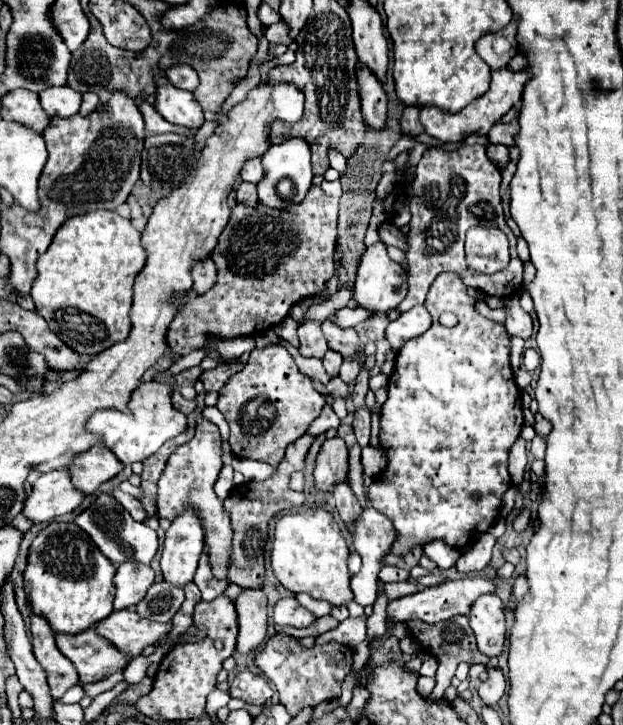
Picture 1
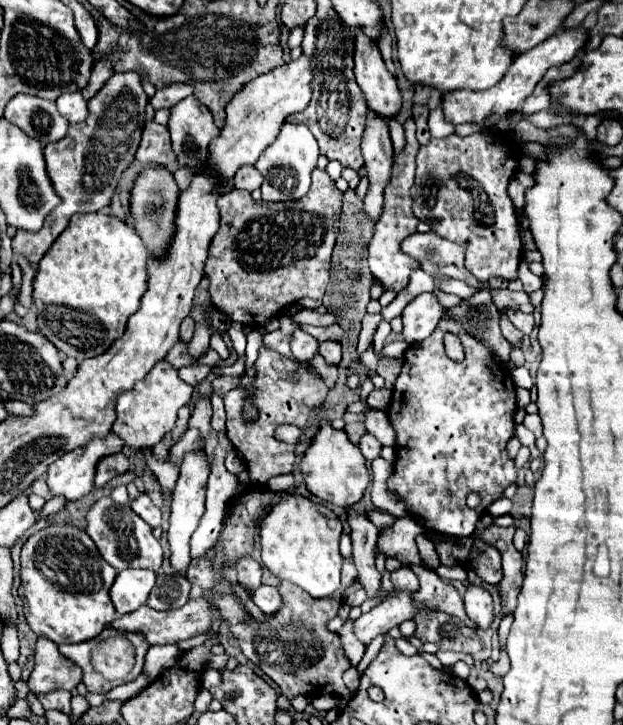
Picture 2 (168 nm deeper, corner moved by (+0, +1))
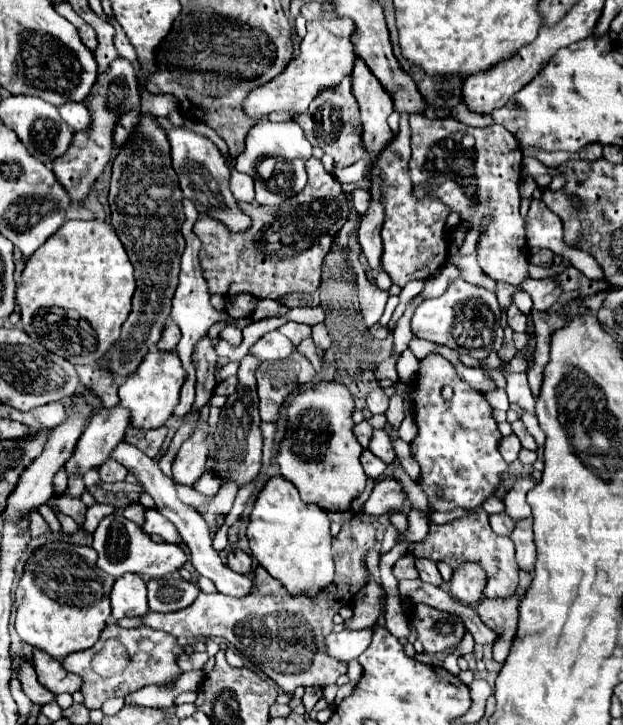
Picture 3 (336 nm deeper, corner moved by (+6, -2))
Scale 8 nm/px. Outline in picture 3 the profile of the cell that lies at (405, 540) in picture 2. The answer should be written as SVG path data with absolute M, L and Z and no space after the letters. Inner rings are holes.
M413 555L413 563L415 563L415 567L417 567L417 573L419 573L419 579L421 579L421 581L431 583L431 585L441 585L441 583L443 583L443 579L441 579L441 575L439 575L439 571L437 571L435 561Z

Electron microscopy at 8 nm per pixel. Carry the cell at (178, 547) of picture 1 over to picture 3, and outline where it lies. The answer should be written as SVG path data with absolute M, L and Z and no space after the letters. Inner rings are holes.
M207 425L197 429L179 449L173 461L173 481L195 489L195 483L205 473L207 463Z

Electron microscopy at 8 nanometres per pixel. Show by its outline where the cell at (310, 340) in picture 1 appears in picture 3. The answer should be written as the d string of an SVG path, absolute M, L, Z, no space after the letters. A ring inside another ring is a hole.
M271 331L267 335L263 335L253 347L251 347L251 355L255 355L259 361L277 361L277 359L287 359L289 355L293 355L297 347L293 347L293 343L289 343L289 339L285 339L285 335L281 335L279 331Z

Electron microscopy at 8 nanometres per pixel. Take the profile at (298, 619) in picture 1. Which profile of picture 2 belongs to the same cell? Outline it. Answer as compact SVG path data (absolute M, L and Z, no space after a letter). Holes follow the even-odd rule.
M261 584L257 588L249 588L247 590L251 600L255 602L255 606L259 610L263 610L265 614L273 614L279 610L279 604L281 604L281 596L277 592L275 586L269 586L269 584Z

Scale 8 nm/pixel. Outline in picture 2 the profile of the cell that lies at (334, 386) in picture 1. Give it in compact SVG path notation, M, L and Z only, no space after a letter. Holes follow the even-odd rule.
M317 354L317 356L311 360L311 366L323 376L323 380L325 380L325 384L327 384L329 388L335 386L335 382L337 382L337 364L329 364L329 362L323 360L321 354Z

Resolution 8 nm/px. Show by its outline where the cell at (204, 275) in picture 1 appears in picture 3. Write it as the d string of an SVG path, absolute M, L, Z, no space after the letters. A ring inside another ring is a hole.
M183 199L183 211L185 211L185 223L183 223L183 237L185 237L186 247L181 257L181 275L179 275L179 287L177 287L177 293L173 297L173 311L171 311L171 319L179 325L183 337L177 345L177 353L179 353L179 359L187 371L187 379L181 387L181 401L179 405L175 407L175 415L187 415L191 411L191 405L193 405L193 399L195 399L195 367L193 367L193 347L203 339L207 337L207 331L209 327L219 321L219 319L225 319L221 313L217 313L211 303L209 303L209 291L207 291L207 283L201 275L201 268L198 259L198 254L201 248L201 241L193 233L193 225L199 217L197 209L193 207L193 203L189 203L189 199Z

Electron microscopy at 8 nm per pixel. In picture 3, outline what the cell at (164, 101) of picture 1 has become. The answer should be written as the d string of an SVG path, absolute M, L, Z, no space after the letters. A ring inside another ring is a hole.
M175 127L175 129L167 131L167 139L171 145L173 169L179 177L183 195L189 201L193 201L193 205L197 207L199 213L207 213L207 215L223 221L231 231L245 231L251 221L247 215L241 213L235 197L229 191L229 185L227 185L229 183L229 167L227 167L225 157L217 149L217 145L209 137L195 133L191 129L185 129L185 127Z

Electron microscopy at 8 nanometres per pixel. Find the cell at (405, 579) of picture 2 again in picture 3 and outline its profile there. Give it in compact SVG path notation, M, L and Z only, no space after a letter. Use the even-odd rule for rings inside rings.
M403 555L395 565L393 565L393 575L403 581L403 579L417 579L417 571L413 565L413 557L411 555Z

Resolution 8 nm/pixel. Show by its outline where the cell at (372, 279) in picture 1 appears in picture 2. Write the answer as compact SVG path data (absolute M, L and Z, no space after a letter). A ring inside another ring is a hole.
M407 116L407 120L403 122L403 128L405 128L407 142L405 142L401 154L397 154L397 158L395 158L391 184L387 186L387 196L385 196L385 210L383 210L383 216L375 224L375 232L373 232L371 244L369 244L369 268L371 268L371 272L375 274L377 282L383 284L385 290L395 290L395 292L401 292L407 286L411 272L419 268L419 262L401 250L401 242L405 238L409 238L411 234L415 234L417 224L419 224L419 220L415 218L415 214L411 210L411 194L409 194L413 178L415 178L415 152L419 152L413 116Z

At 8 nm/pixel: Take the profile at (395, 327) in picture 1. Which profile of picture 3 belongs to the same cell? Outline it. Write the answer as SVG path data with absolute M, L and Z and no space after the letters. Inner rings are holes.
M455 279L447 291L437 299L425 299L411 319L411 333L437 345L447 345L459 353L475 359L485 359L491 351L499 351L503 343L503 329L499 325L499 305L495 293L475 287L463 279ZM465 331L465 349L457 343L455 335Z

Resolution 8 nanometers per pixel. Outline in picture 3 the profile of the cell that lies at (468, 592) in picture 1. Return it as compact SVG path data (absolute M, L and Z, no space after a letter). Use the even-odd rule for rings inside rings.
M343 629L339 633L331 633L325 643L327 643L327 651L331 657L339 659L339 661L349 661L359 657L371 643L373 637L373 629Z

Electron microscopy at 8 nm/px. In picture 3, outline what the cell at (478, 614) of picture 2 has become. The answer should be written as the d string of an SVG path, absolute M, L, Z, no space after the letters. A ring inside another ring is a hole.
M465 563L459 569L453 571L453 579L451 579L451 595L467 605L467 607L475 607L481 597L483 597L483 587L485 587L485 571L475 565L475 563Z

